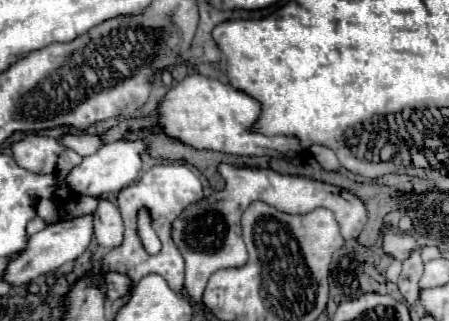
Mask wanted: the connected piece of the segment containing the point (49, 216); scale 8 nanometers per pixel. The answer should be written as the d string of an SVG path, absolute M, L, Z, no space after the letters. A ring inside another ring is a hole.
M42 200L38 204L38 216L46 222L46 224L56 224L58 222L58 208L52 200Z

